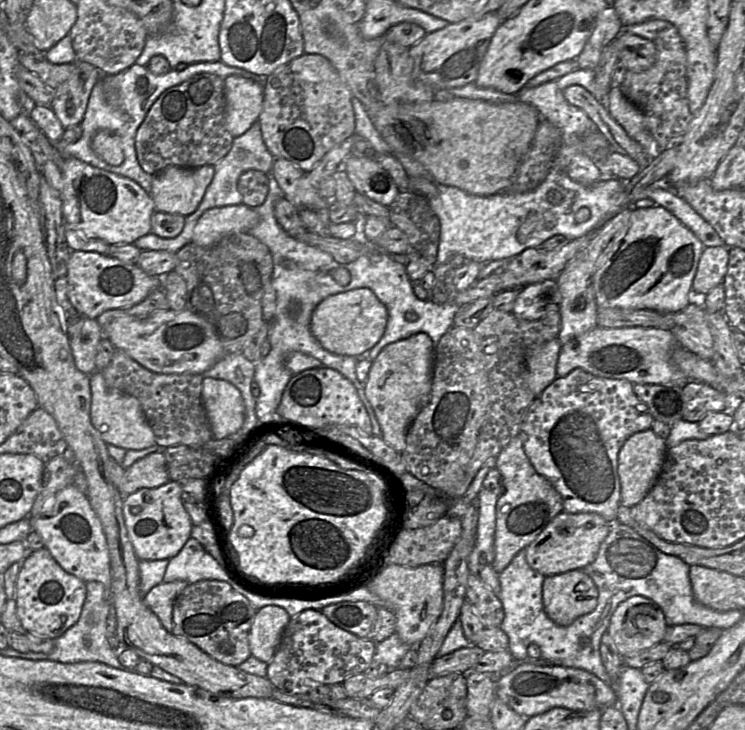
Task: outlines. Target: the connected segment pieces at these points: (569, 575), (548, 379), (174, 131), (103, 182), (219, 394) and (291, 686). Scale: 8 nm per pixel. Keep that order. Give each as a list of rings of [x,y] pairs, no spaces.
[[[582,569],[546,576],[543,581],[544,610],[559,626],[569,626],[578,617],[592,612],[598,595],[596,584]]]
[[[558,338],[535,348],[527,359],[527,385],[537,397],[556,378],[556,365],[562,348]]]
[[[200,73],[159,96],[137,130],[135,148],[142,169],[154,176],[169,166],[215,165],[228,154],[233,140],[226,126],[224,79]]]
[[[69,157],[65,159],[65,166],[64,166],[64,188],[61,192],[62,194],[62,212],[63,212],[63,218],[65,220],[65,224],[67,227],[72,228],[81,234],[83,234],[85,237],[89,239],[98,239],[101,241],[106,242],[109,245],[116,245],[116,244],[134,244],[134,242],[141,238],[142,236],[145,236],[152,232],[152,216],[155,212],[155,206],[154,201],[149,193],[147,193],[137,182],[135,182],[132,179],[129,179],[124,176],[120,176],[118,174],[108,172],[105,170],[102,170],[100,168],[94,167],[92,165],[89,165],[75,157]]]
[[[205,377],[202,384],[202,403],[212,438],[224,439],[242,427],[245,419],[245,404],[241,392],[232,383]]]
[[[307,609],[292,617],[286,626],[280,644],[268,663],[266,678],[284,693],[307,695],[316,686],[342,684],[347,678],[364,673],[373,660],[376,644],[370,638],[359,638],[337,627],[321,611]]]

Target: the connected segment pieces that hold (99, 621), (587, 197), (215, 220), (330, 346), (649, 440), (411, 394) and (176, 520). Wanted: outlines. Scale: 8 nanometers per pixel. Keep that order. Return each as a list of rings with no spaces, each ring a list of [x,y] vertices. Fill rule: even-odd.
[[[91,581],[85,584],[86,598],[78,621],[67,629],[61,636],[54,639],[54,648],[51,652],[31,652],[47,654],[47,659],[39,660],[52,660],[61,663],[95,661],[121,670],[129,670],[119,662],[117,658],[119,652],[111,648],[108,643],[106,625],[107,617],[111,608],[111,599],[109,600],[106,598],[104,585],[97,581]]]
[[[553,168],[536,189],[525,193],[503,191],[489,196],[478,196],[438,182],[434,185],[437,195],[429,203],[440,222],[436,265],[449,263],[454,254],[461,254],[468,262],[480,264],[494,260],[508,261],[528,248],[540,247],[544,241],[555,235],[564,235],[569,240],[582,237],[639,200],[652,200],[657,206],[670,211],[705,247],[725,246],[715,229],[684,199],[668,188],[664,179],[663,182],[630,190],[625,181],[614,176],[602,175],[601,180],[584,185],[571,179],[564,169]],[[584,207],[589,209],[590,217],[577,223],[576,214]]]
[[[244,204],[211,208],[195,225],[192,242],[203,247],[211,246],[229,234],[249,232],[258,222],[256,210]]]
[[[358,288],[331,295],[314,309],[310,330],[326,350],[347,356],[369,351],[383,336],[388,321],[386,306],[369,288]]]
[[[652,429],[637,432],[625,441],[618,454],[622,505],[629,508],[635,506],[651,490],[662,471],[668,448],[666,440]]]
[[[423,332],[387,345],[372,361],[365,394],[381,426],[381,437],[397,452],[406,448],[407,431],[430,399],[435,343]]]
[[[170,480],[158,488],[142,488],[124,495],[124,522],[139,560],[169,560],[180,552],[191,537],[193,525],[184,508],[181,493],[181,484]]]

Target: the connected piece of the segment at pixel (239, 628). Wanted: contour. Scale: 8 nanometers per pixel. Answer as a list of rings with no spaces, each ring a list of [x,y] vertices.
[[[202,580],[189,584],[175,599],[173,630],[213,659],[230,666],[239,666],[251,655],[249,632],[257,610],[230,584],[218,580]]]

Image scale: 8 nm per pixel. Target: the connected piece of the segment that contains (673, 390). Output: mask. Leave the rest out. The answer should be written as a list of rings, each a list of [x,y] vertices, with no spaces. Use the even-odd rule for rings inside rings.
[[[633,384],[636,396],[646,404],[654,419],[670,426],[682,420],[683,384]]]

